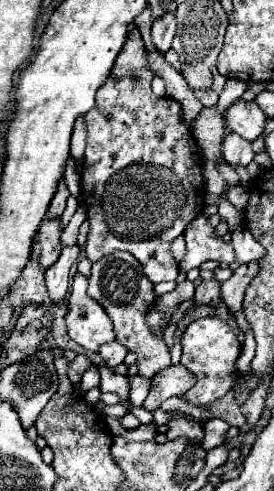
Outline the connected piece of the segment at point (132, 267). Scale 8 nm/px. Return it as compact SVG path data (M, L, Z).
M113 251L111 255L105 255L97 263L93 263L87 293L95 301L99 301L101 307L105 307L107 315L113 321L117 341L121 345L125 345L129 351L137 353L139 375L151 379L153 375L157 375L159 371L163 371L165 367L171 365L171 355L169 355L169 349L163 341L163 329L167 323L161 323L159 335L151 335L151 329L145 325L143 317L145 317L147 307L155 301L155 293L153 293L151 281L143 273L141 263L133 255L129 255L127 251Z

